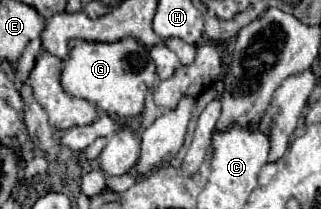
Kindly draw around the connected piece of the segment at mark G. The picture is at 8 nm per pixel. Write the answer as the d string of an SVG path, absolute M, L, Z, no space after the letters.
M121 38L117 42L71 40L69 56L63 60L59 74L59 82L67 94L83 98L103 112L119 114L119 118L133 118L143 112L147 90L155 86L155 80L155 62L135 38Z

